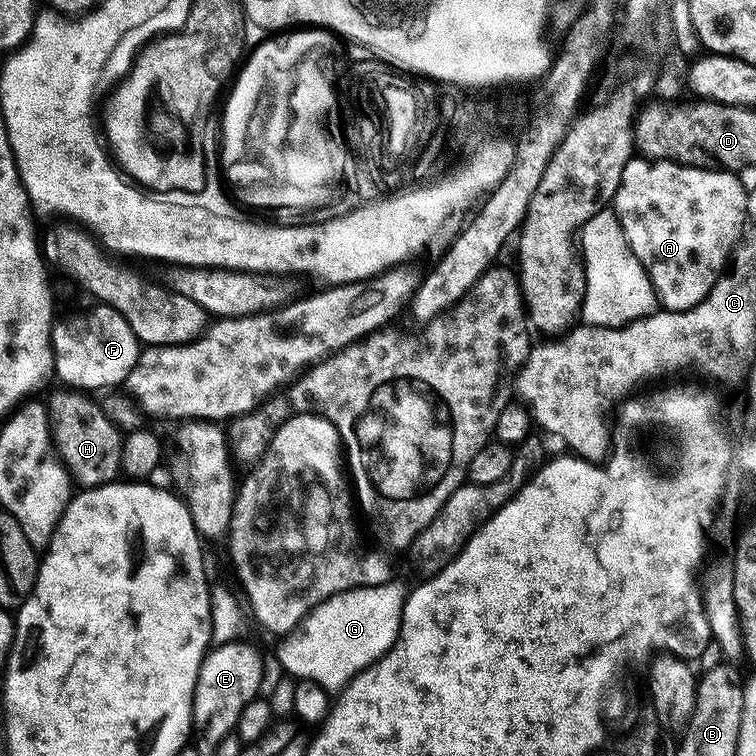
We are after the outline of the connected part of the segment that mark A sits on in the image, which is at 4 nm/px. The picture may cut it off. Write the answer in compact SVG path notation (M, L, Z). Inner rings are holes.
M633 158L626 162L626 170L622 170L622 182L618 186L616 197L612 199L611 207L620 220L622 230L626 234L626 242L630 242L630 250L634 250L634 258L638 258L638 262L642 262L642 266L654 286L661 309L669 312L685 312L694 306L698 306L698 302L707 298L710 290L719 282L720 277L725 275L736 249L745 239L746 225L748 224L748 188L739 180L740 178L737 173L727 170L675 164L673 161Z

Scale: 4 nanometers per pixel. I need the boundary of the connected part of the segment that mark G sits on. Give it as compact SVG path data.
M389 582L382 585L370 585L372 592L361 592L358 587L338 593L340 600L333 600L330 597L322 601L322 616L320 616L320 681L314 678L318 686L325 689L329 694L339 693L350 683L356 675L364 668L370 667L379 656L385 656L390 646L398 638L400 623L402 622L402 610L404 609L404 598L406 588L397 582Z

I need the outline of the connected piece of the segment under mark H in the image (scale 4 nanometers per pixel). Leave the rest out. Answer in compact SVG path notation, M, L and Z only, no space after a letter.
M62 390L46 400L52 447L69 476L81 489L113 483L121 475L122 434L106 418L103 407L80 390Z

